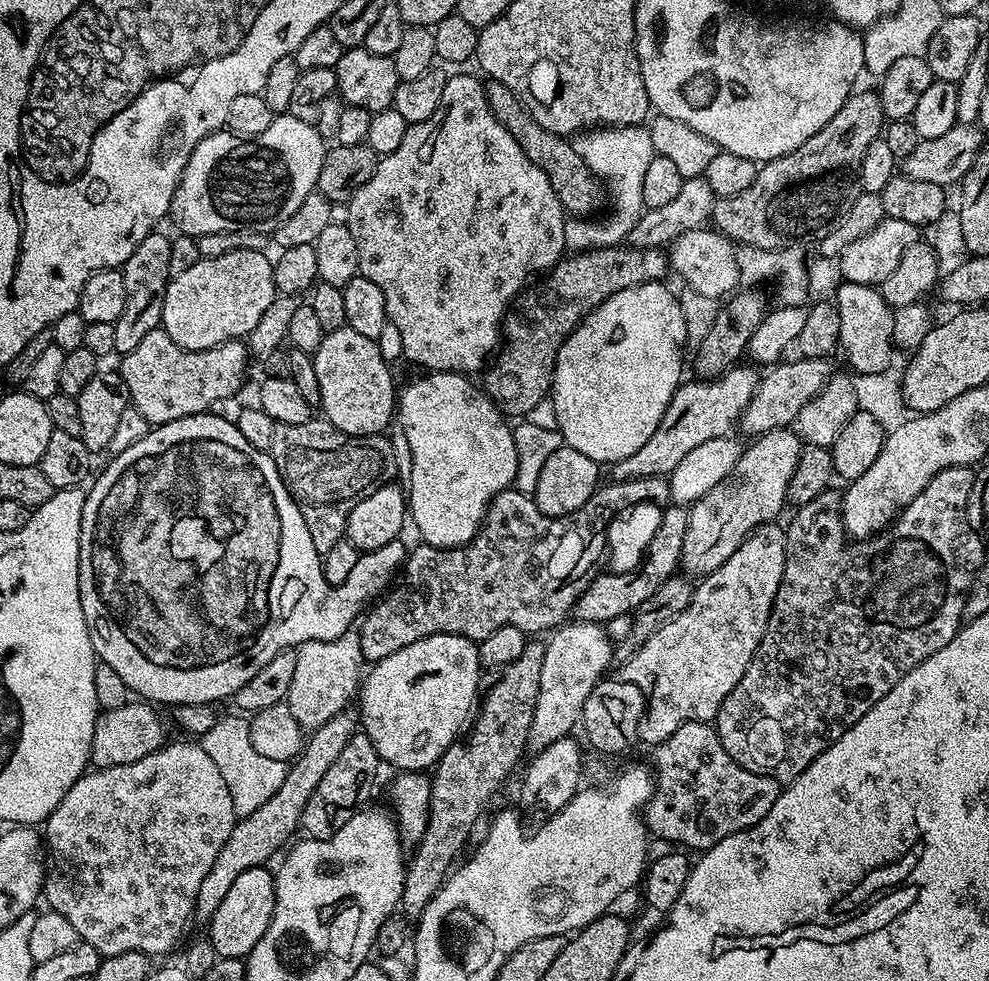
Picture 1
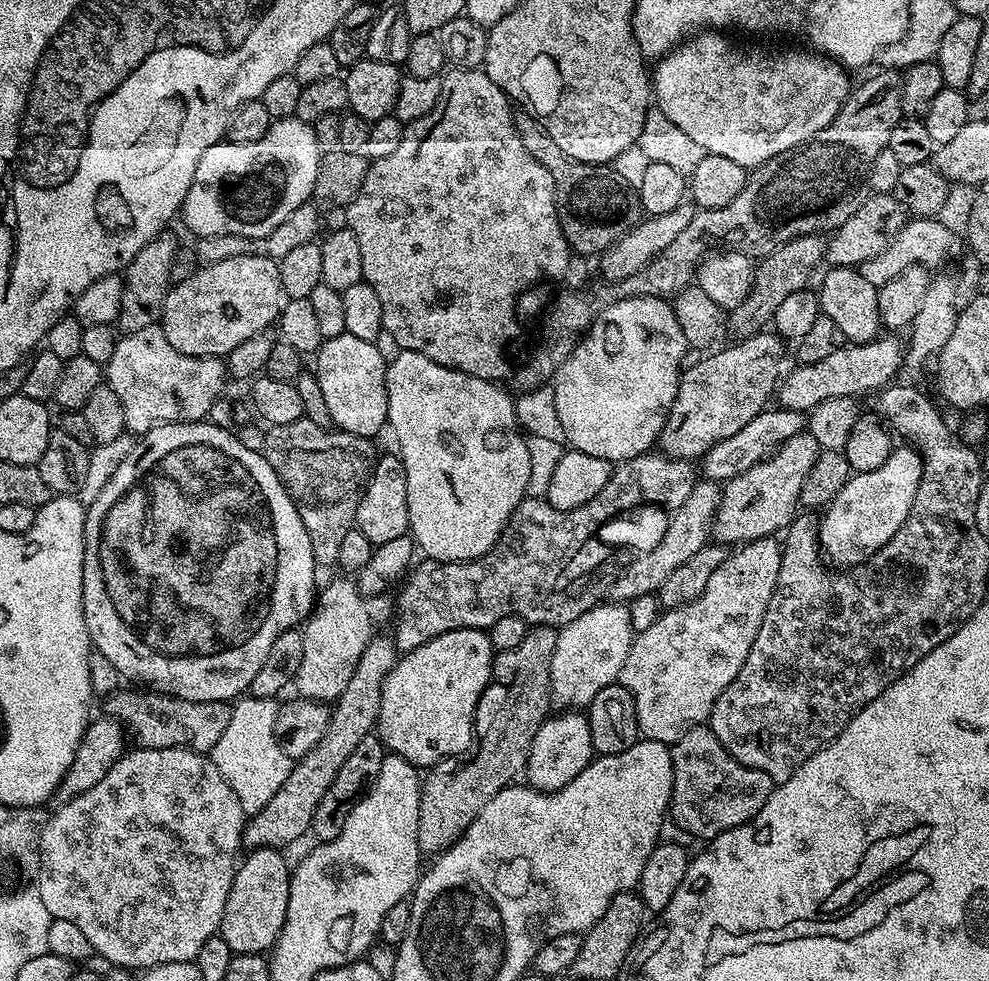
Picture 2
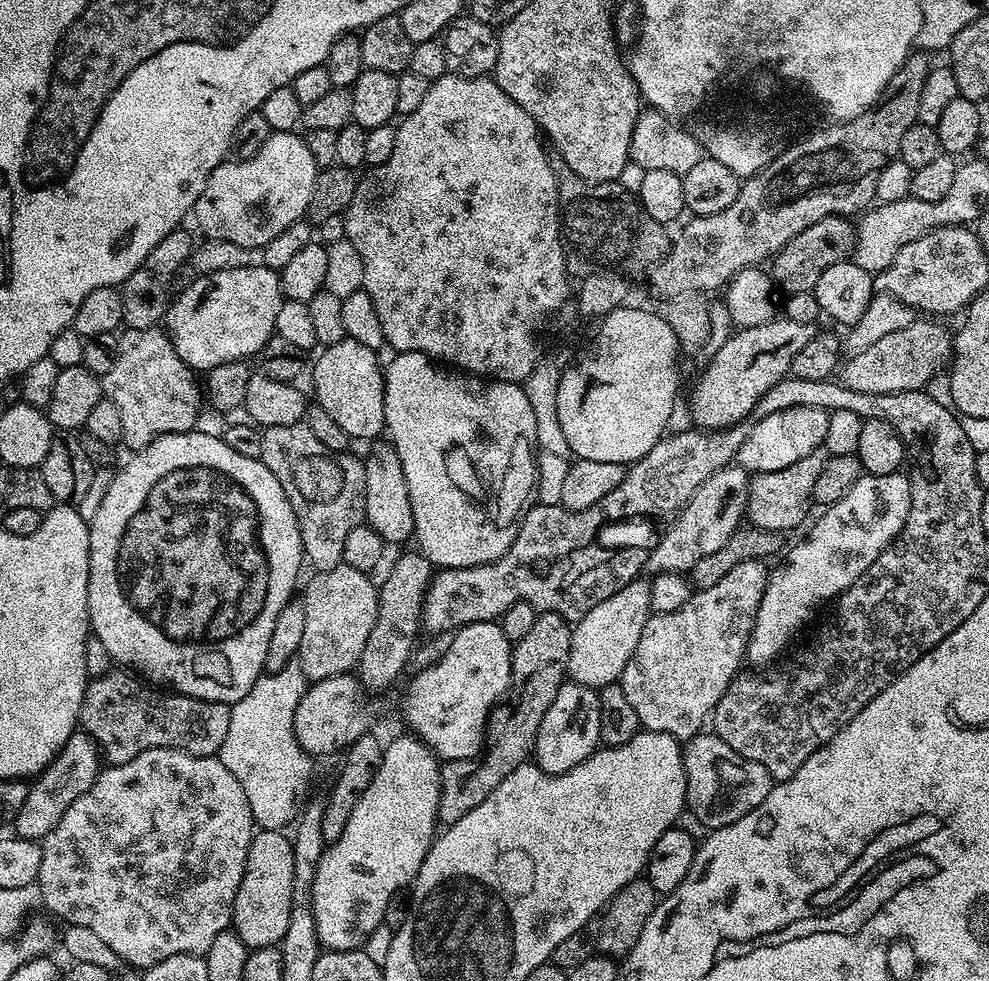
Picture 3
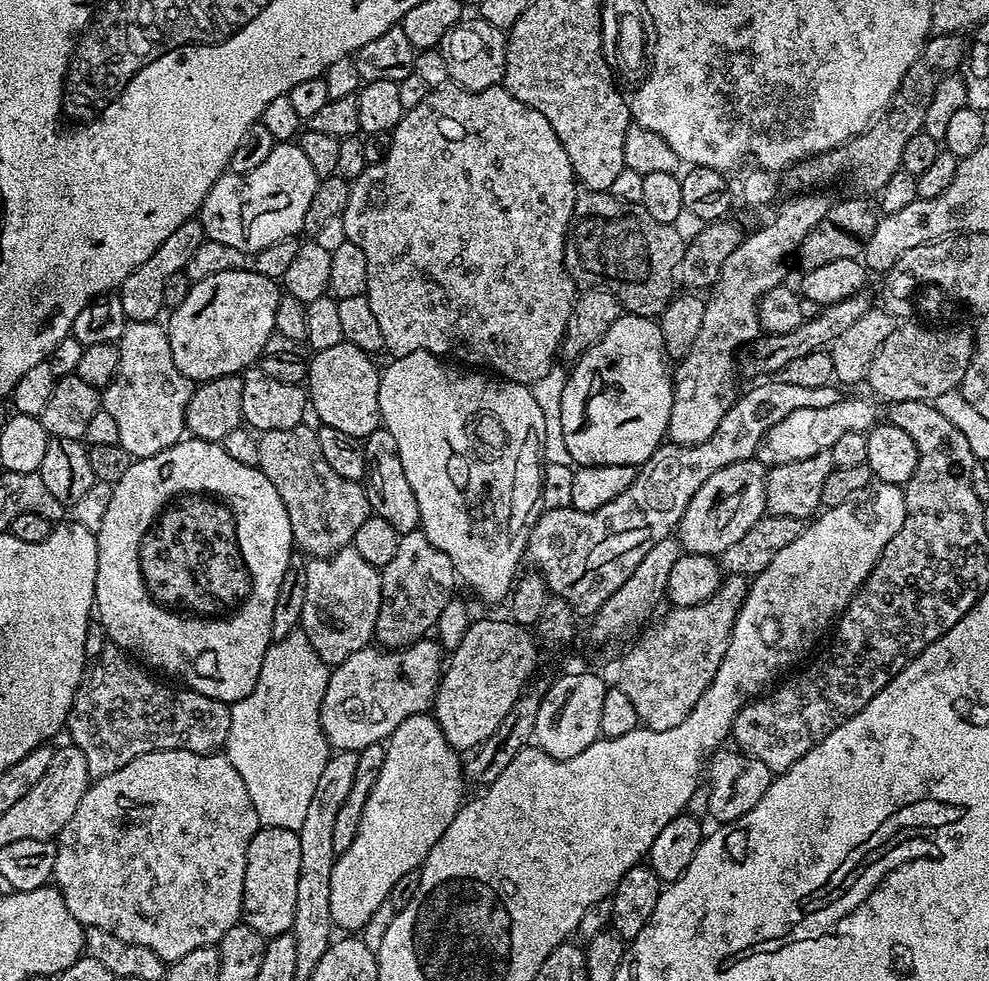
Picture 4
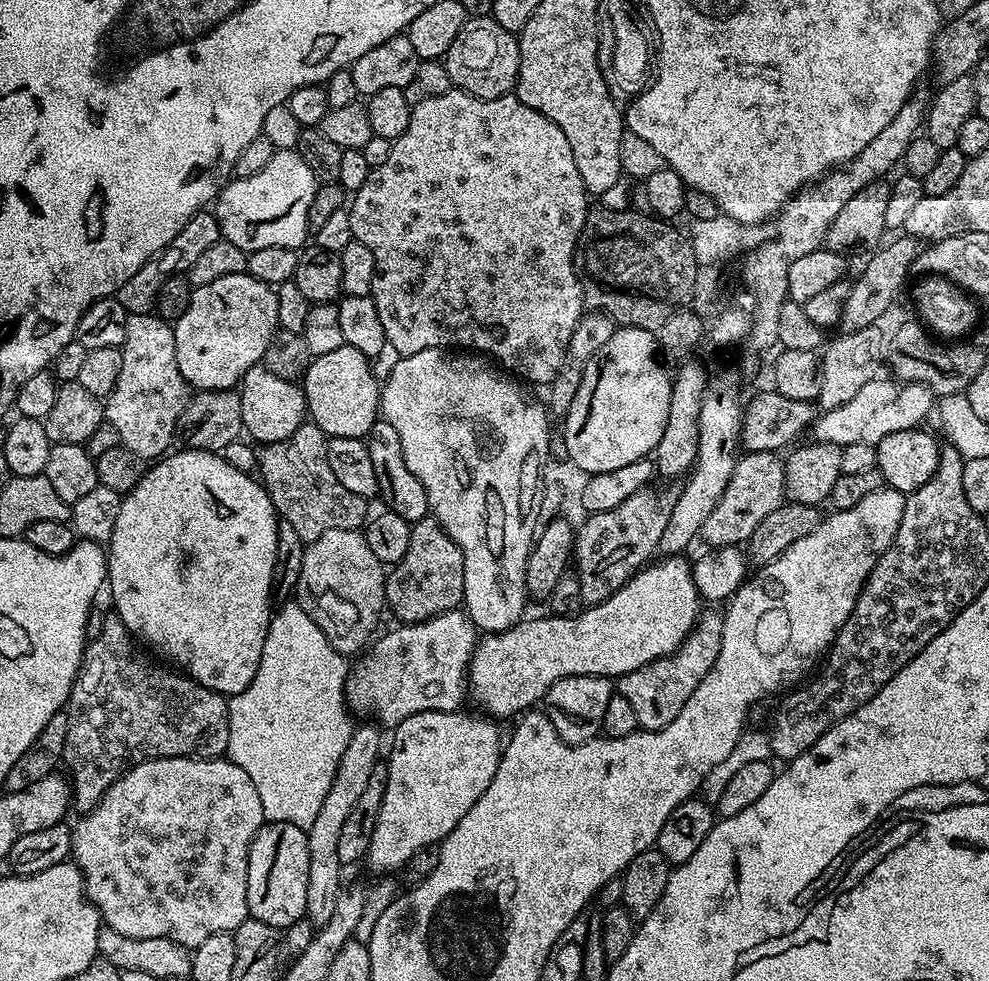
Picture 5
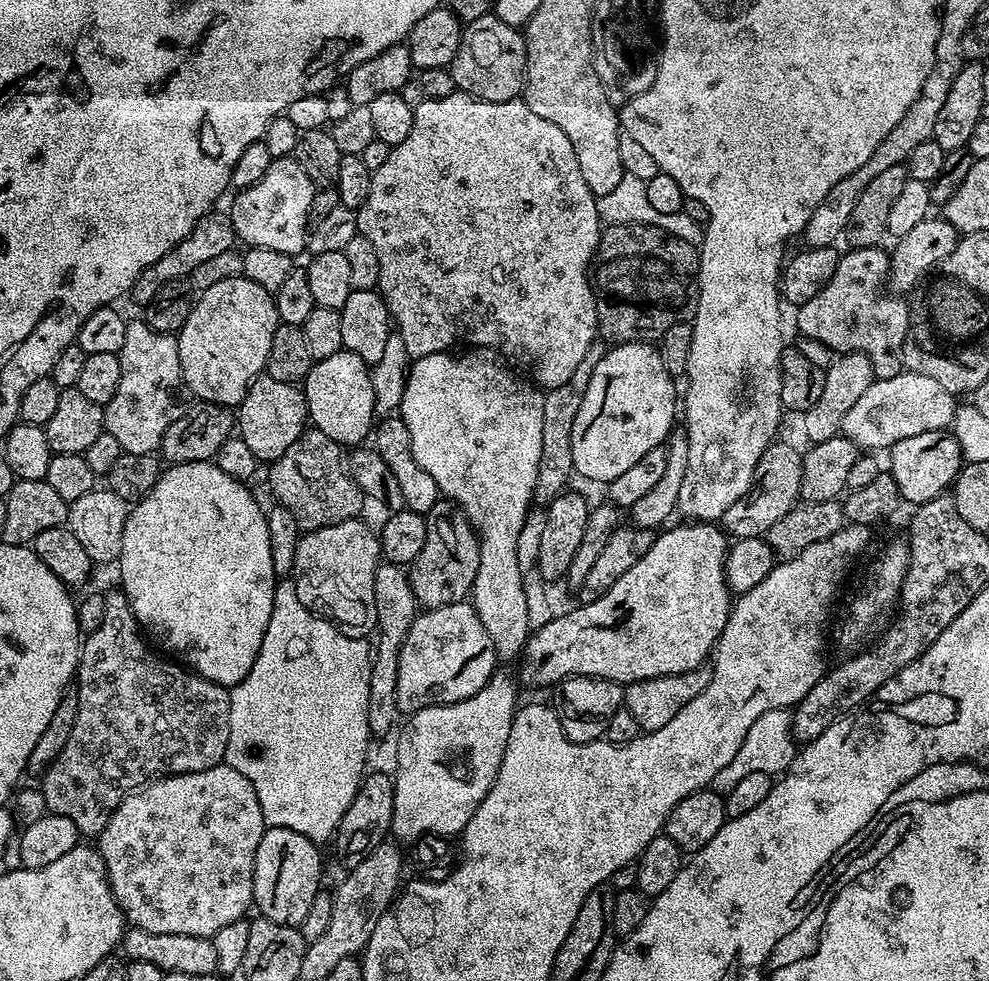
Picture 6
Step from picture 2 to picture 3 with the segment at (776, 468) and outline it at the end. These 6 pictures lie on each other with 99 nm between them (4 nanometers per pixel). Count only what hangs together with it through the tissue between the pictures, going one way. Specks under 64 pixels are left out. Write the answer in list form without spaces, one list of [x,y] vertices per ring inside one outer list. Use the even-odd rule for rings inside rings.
[[[816,448],[814,454],[806,454],[806,458],[802,458],[802,462],[794,462],[794,466],[786,466],[773,472],[755,473],[748,482],[747,523],[754,528],[781,534],[787,534],[791,528],[798,527],[808,516],[808,504],[813,503],[814,481],[822,466],[826,466],[828,457],[825,448]]]

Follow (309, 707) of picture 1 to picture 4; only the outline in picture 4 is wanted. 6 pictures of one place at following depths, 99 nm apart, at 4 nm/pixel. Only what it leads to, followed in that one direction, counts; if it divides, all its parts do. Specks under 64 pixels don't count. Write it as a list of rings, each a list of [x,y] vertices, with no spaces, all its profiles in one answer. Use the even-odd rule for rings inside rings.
[[[351,546],[338,550],[333,556],[307,562],[309,564],[303,565],[306,602],[302,602],[302,631],[310,638],[310,646],[314,646],[318,658],[322,658],[324,664],[335,666],[373,643],[382,602],[380,569],[370,566]]]

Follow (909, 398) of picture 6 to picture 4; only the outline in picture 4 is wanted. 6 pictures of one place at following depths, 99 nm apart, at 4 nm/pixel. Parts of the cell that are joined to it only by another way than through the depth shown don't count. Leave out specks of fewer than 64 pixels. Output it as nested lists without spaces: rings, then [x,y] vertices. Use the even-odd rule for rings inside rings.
[[[860,396],[841,398],[834,406],[822,406],[818,410],[794,410],[762,438],[755,459],[765,466],[789,464],[802,458],[814,458],[819,452],[831,452],[834,442],[847,432],[867,432],[878,422],[876,408]]]

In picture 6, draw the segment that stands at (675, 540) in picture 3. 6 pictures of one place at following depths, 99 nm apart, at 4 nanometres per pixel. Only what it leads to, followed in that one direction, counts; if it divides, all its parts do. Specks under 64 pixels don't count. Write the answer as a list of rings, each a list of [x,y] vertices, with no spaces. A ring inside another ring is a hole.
[[[774,442],[762,454],[758,466],[752,475],[752,484],[726,510],[722,518],[722,527],[729,537],[741,540],[742,538],[754,538],[764,536],[791,508],[795,508],[800,500],[800,475],[802,474],[802,462],[804,461],[801,449],[796,449],[792,444],[780,444]]]

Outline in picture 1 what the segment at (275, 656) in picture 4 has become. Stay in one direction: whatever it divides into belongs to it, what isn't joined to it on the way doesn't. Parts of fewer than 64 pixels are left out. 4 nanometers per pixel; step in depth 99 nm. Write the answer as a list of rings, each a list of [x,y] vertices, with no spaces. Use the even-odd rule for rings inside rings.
[[[221,715],[202,737],[202,747],[206,750],[206,754],[210,754],[214,766],[222,770],[222,778],[226,778],[226,786],[230,786],[230,794],[236,809],[247,814],[253,808],[262,806],[268,798],[274,798],[274,792],[278,790],[278,786],[282,786],[286,778],[289,765],[274,762],[274,758],[258,754],[258,750],[254,750],[250,742],[248,720],[243,715],[235,715]]]

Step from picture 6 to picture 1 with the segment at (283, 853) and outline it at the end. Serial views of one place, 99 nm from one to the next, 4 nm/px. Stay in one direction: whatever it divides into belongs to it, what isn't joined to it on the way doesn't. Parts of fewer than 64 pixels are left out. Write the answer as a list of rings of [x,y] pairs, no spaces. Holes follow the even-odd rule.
[[[267,867],[251,868],[234,881],[234,886],[226,890],[226,898],[214,910],[212,919],[207,921],[207,939],[211,940],[217,957],[238,958],[244,960],[258,946],[262,934],[266,934],[266,926],[270,926],[270,918],[274,918],[276,905],[276,877]]]

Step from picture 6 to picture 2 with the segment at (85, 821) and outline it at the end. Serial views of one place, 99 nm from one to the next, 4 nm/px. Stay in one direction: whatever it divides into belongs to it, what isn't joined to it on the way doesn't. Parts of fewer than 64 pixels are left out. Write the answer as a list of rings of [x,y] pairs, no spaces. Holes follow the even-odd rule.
[[[121,690],[113,692],[111,696],[103,701],[104,708],[111,719],[123,724],[127,735],[136,739],[135,743],[141,748],[185,748],[191,752],[211,753],[214,746],[218,746],[218,738],[226,731],[230,723],[232,704],[222,700],[211,700],[210,702],[194,702],[183,700],[177,696],[165,696],[162,692],[151,690],[132,690],[127,692]]]

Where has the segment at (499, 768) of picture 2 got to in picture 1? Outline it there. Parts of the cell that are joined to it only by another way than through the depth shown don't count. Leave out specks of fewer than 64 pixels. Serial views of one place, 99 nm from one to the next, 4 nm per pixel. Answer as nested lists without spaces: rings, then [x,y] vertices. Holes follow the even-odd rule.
[[[530,642],[526,646],[526,650],[522,650],[520,657],[514,658],[514,662],[498,669],[497,676],[500,677],[489,688],[487,685],[479,697],[478,711],[471,721],[470,731],[463,737],[462,742],[451,744],[446,750],[446,754],[442,754],[442,758],[434,766],[434,771],[430,776],[432,794],[430,796],[426,834],[416,845],[414,850],[416,854],[413,858],[411,855],[411,858],[407,861],[404,873],[399,911],[409,921],[419,920],[422,910],[426,910],[430,898],[444,885],[444,881],[448,879],[454,865],[461,859],[460,851],[467,846],[468,839],[471,838],[472,831],[475,830],[476,823],[479,822],[480,815],[484,812],[484,807],[491,802],[492,795],[503,786],[504,779],[515,770],[516,763],[519,762],[520,758],[523,755],[525,757],[528,747],[528,735],[530,734],[530,722],[534,722],[534,706],[538,702],[538,690],[542,682],[543,657],[544,644]]]

